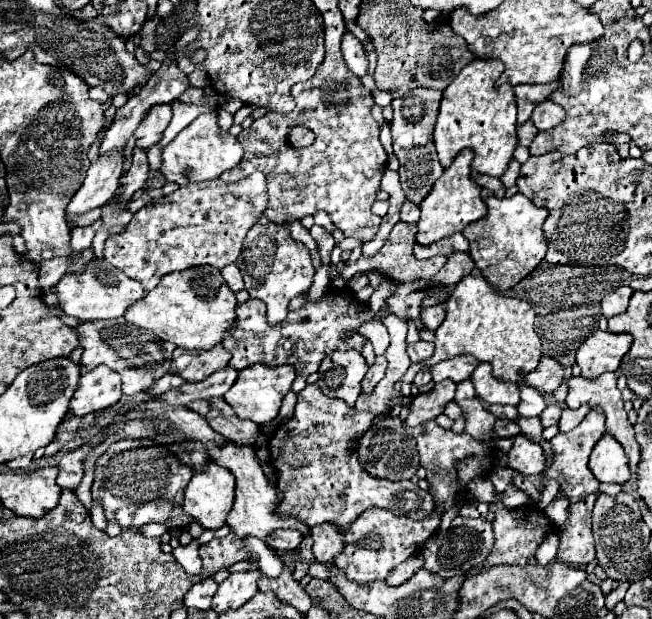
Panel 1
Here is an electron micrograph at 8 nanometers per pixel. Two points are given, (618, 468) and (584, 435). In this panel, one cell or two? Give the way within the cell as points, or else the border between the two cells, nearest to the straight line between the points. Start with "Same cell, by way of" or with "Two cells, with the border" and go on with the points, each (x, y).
Two cells, with the border (602, 484), (600, 481), (597, 481), (597, 478), (588, 468), (588, 462), (596, 442), (599, 442), (606, 432)

